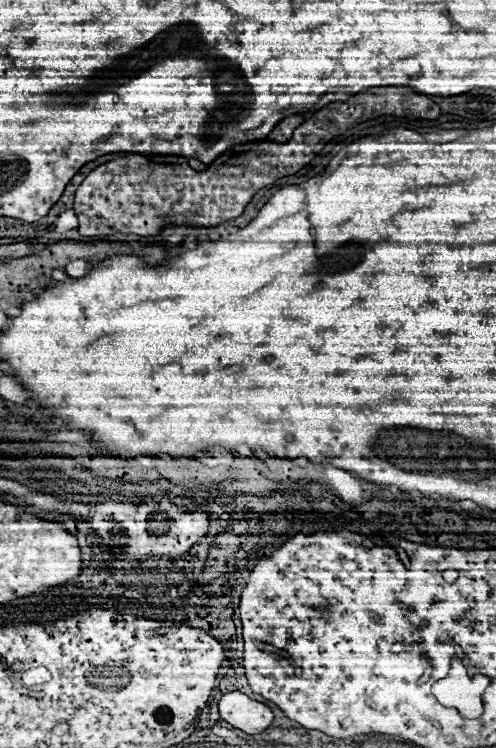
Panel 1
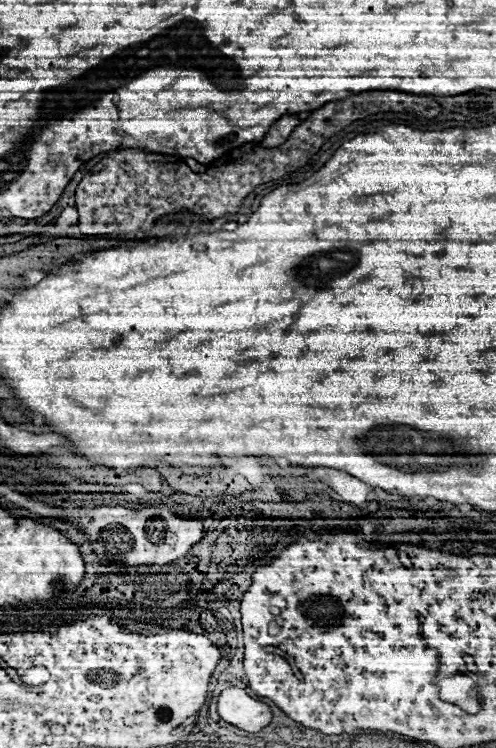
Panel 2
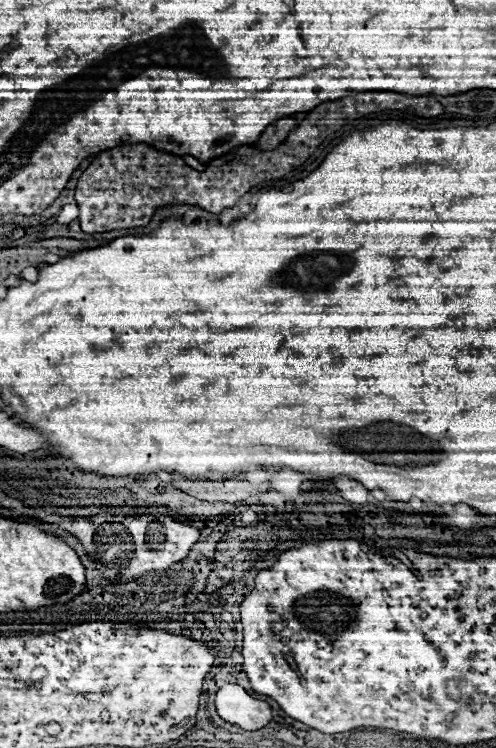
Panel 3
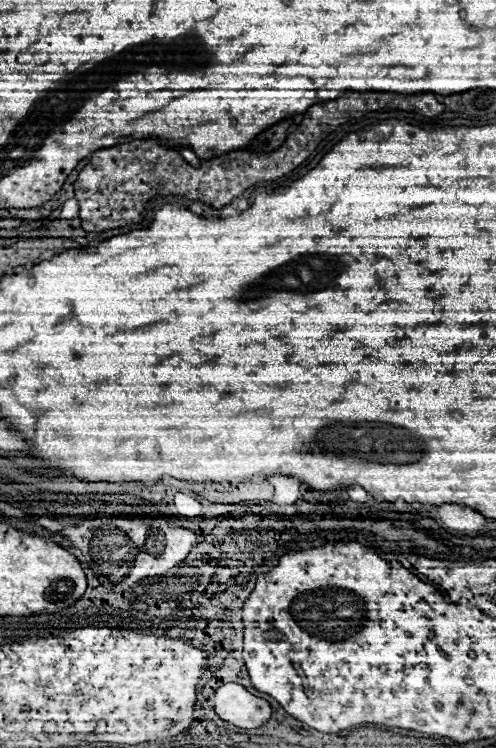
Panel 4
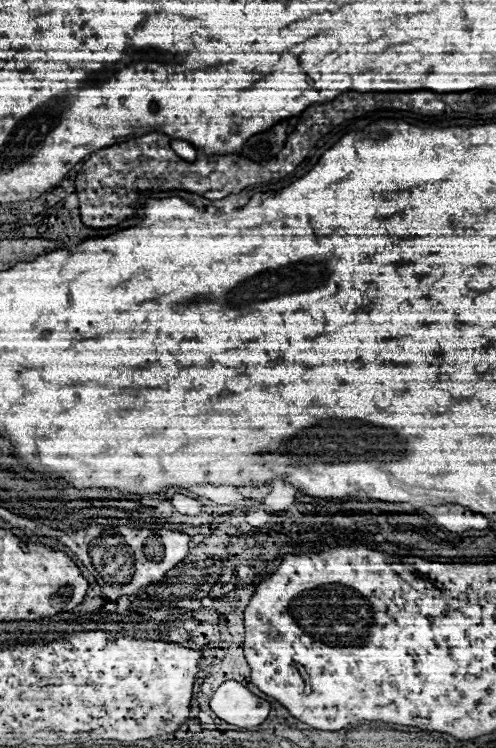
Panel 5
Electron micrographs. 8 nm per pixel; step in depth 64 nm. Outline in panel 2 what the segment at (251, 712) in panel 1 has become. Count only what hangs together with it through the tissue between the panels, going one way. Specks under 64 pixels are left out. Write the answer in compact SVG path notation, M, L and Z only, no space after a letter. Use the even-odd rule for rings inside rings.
M226 688L218 698L218 714L232 726L246 732L260 732L272 722L270 706L250 698L242 688Z

